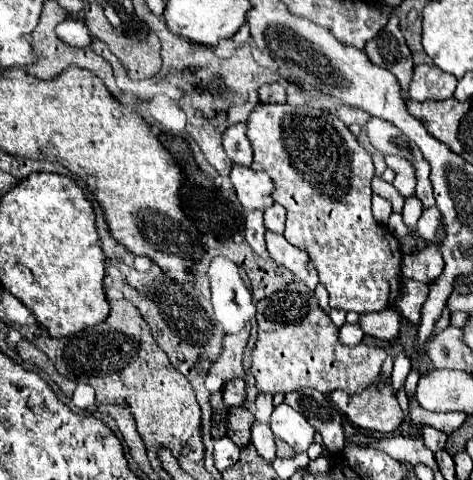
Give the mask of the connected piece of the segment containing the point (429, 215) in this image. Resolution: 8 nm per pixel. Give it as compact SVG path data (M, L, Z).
M431 207L431 209L425 209L419 223L417 223L417 235L421 239L425 239L427 245L433 245L435 243L435 231L437 231L437 225L441 221L441 213L437 207Z

